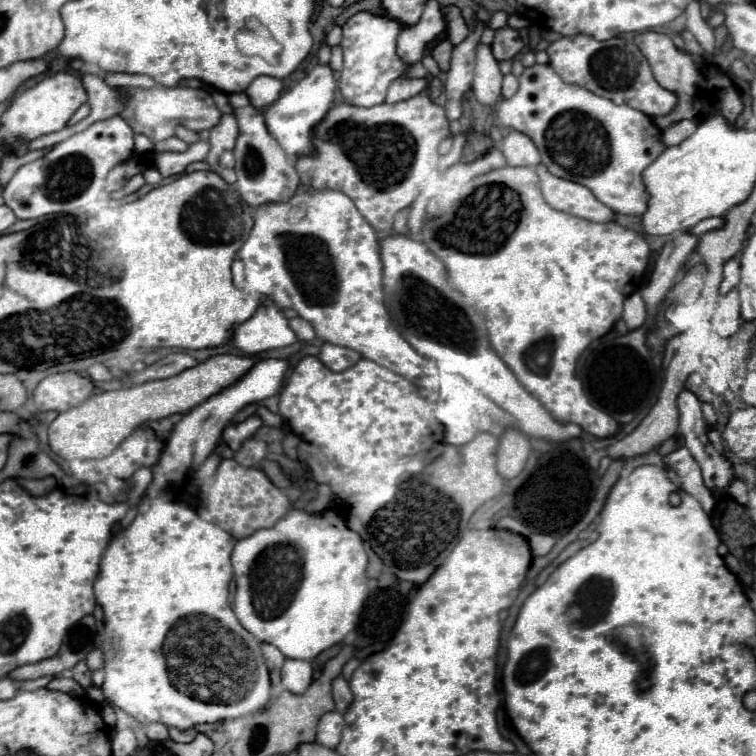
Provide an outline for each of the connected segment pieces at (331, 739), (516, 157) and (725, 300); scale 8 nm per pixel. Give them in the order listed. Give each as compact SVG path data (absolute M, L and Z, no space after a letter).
M330 711L330 713L324 713L318 721L318 735L316 735L316 743L324 745L324 747L330 747L334 749L340 741L340 733L342 733L342 727L344 727L344 717L342 713L338 711Z
M518 131L508 133L504 137L500 149L502 149L508 165L528 165L528 167L536 167L540 163L536 145L526 135L522 135Z
M732 289L728 295L722 295L714 311L714 327L722 337L730 337L740 329L740 309L738 309L738 291Z

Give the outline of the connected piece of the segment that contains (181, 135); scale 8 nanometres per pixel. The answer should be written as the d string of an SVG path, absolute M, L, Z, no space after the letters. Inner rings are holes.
M178 125L178 127L176 127L176 137L178 137L178 139L182 139L182 141L186 141L188 145L190 145L190 143L200 141L200 133L198 133L198 131L190 131L190 129L182 127L182 125Z

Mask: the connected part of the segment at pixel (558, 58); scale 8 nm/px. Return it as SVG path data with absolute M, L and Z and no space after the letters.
M574 35L574 37L560 37L558 41L550 43L546 49L550 55L550 67L572 85L580 85L594 95L606 97L618 105L630 105L650 117L660 117L672 113L678 103L676 93L658 85L652 75L650 63L642 55L642 51L634 45L634 41L626 41L620 37L608 41L596 41L594 37Z

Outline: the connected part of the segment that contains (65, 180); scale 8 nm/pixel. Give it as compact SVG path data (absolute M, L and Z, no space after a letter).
M122 117L92 123L86 131L52 147L44 157L22 165L4 187L4 203L18 219L36 219L48 213L72 213L104 191L108 171L134 151L134 133Z

